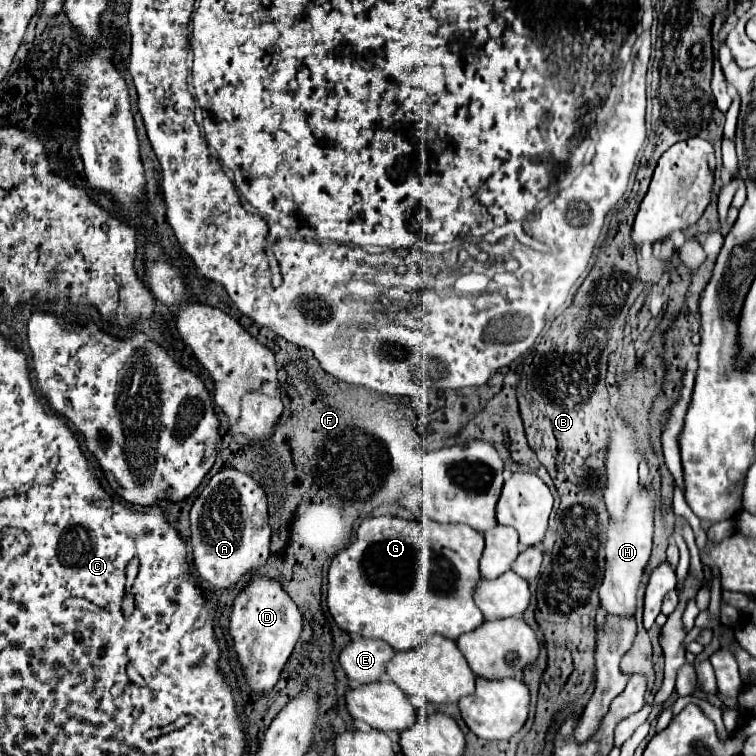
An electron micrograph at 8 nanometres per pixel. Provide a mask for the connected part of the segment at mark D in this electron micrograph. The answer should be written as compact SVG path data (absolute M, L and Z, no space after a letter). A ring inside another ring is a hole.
M253 575L233 601L231 637L239 663L253 691L269 693L279 681L281 669L287 663L303 629L303 617L289 593L269 575Z

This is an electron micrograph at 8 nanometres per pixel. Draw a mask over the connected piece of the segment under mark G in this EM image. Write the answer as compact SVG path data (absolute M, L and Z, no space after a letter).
M399 517L365 519L357 529L357 541L343 549L329 567L327 605L335 623L345 633L357 633L369 639L383 639L395 651L419 647L431 635L443 635L457 641L459 635L483 625L483 613L475 607L473 595L479 585L479 559L483 555L483 535L467 525L443 525L441 537L429 541L419 521Z

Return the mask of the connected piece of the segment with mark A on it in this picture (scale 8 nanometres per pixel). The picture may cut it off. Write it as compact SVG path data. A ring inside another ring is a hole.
M223 467L219 473L215 473L209 479L209 483L199 493L191 509L191 547L193 547L193 563L199 575L215 587L231 587L245 573L257 571L267 561L269 537L271 537L271 527L267 513L267 495L263 487L249 473L239 471L235 467Z

